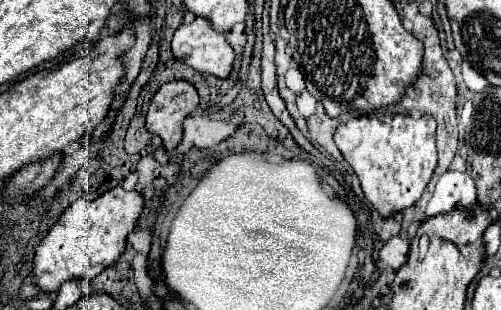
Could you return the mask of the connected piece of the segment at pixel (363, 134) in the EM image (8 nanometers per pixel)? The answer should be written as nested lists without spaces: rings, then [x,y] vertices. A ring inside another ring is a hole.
[[[371,113],[347,119],[335,129],[335,145],[353,167],[361,189],[381,217],[391,217],[411,207],[423,195],[435,167],[435,119],[427,113],[413,117],[401,113]]]

